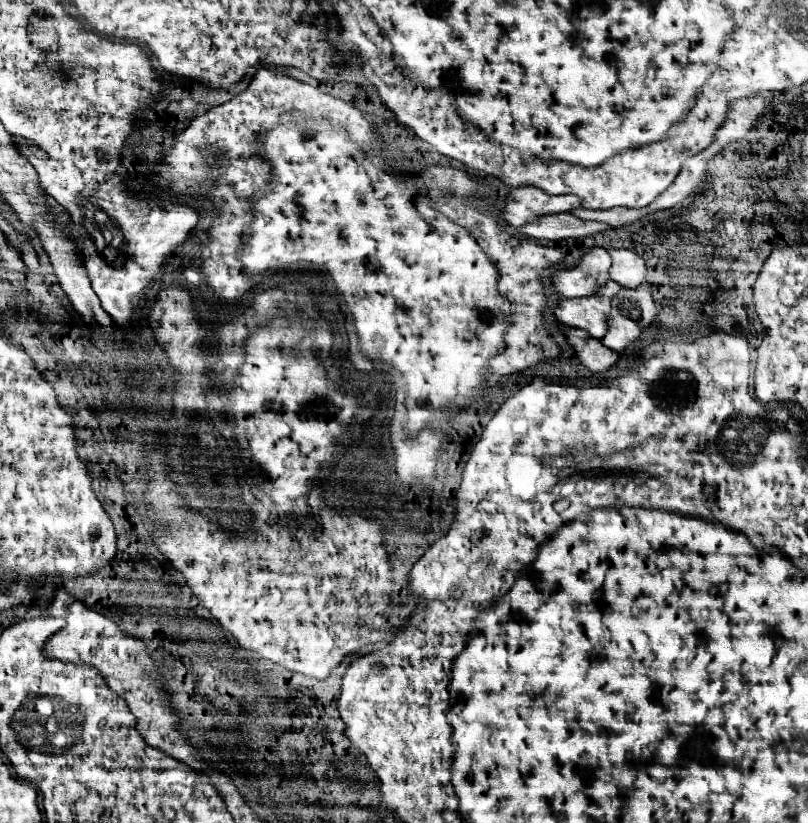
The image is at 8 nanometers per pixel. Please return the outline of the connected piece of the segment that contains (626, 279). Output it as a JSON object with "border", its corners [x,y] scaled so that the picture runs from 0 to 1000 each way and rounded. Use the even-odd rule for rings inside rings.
{"border":[[[756,303],[754,310],[759,312],[759,341],[769,349],[788,351],[798,344],[798,317],[783,305],[776,303]]]}

